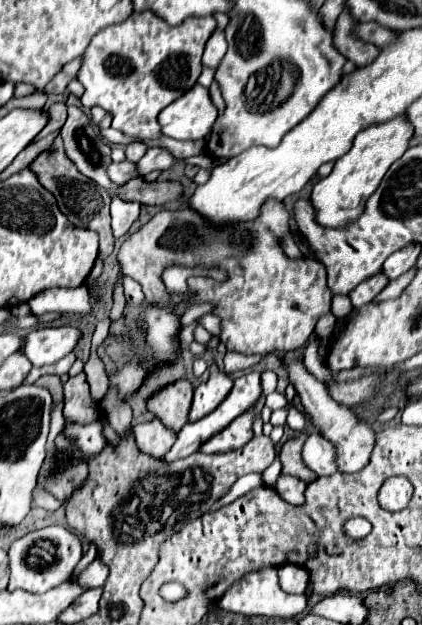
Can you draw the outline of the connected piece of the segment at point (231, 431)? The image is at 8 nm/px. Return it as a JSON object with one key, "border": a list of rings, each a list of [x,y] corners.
{"border":[[[265,395],[259,397],[257,405],[251,407],[249,411],[241,413],[231,425],[227,425],[221,433],[217,433],[215,437],[211,437],[207,443],[203,443],[203,447],[199,451],[203,453],[219,453],[219,451],[229,451],[229,449],[239,449],[243,447],[251,437],[253,437],[253,423],[257,419],[257,415],[261,413],[265,405]]]}

